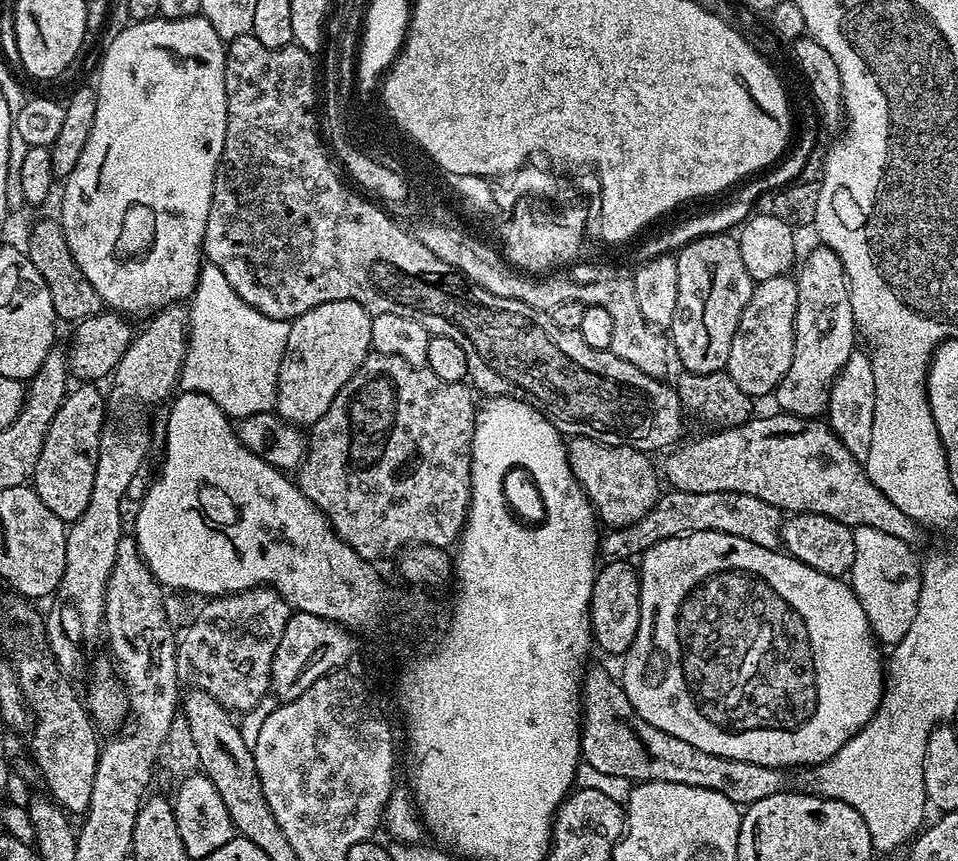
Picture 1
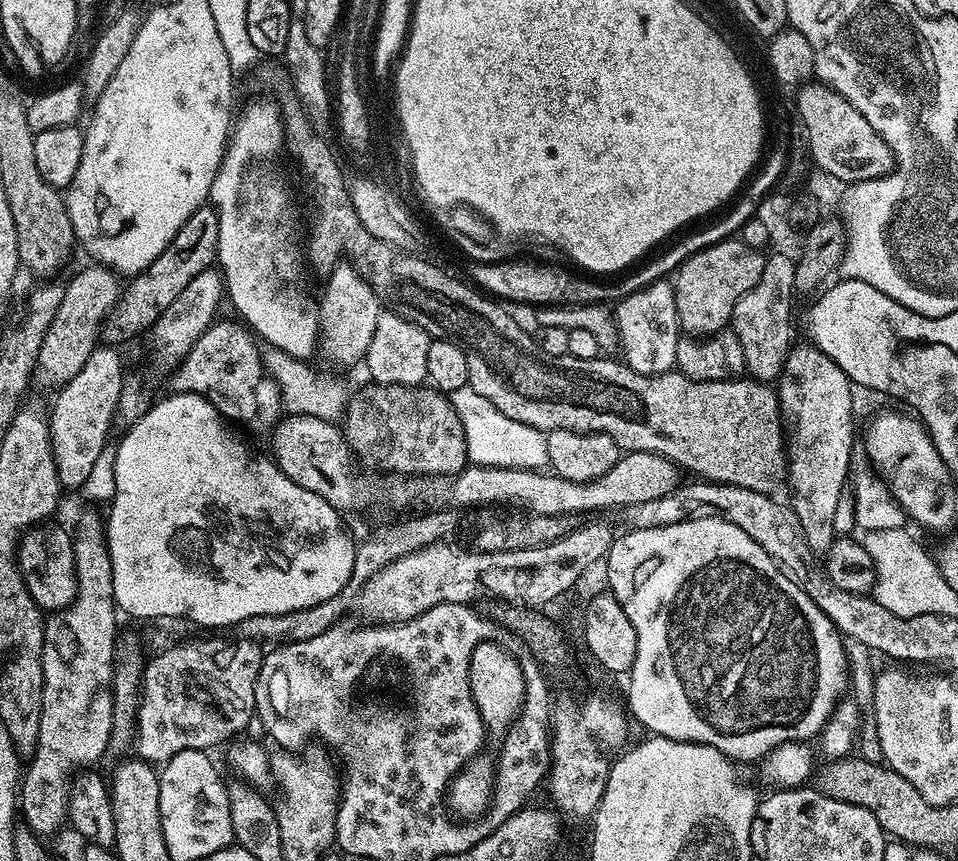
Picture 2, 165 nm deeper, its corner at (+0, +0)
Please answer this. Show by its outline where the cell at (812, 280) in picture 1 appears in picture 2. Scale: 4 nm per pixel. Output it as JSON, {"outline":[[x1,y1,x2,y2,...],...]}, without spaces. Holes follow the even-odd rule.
{"outline":[[811,342,803,343,797,343,789,352,778,381,780,415,790,433,790,443,786,448,786,484,792,487,790,506,802,526,806,546,813,556,824,558,838,539,834,530,834,514,840,496,846,492,848,471,852,468,854,385,833,360,826,358]]}

